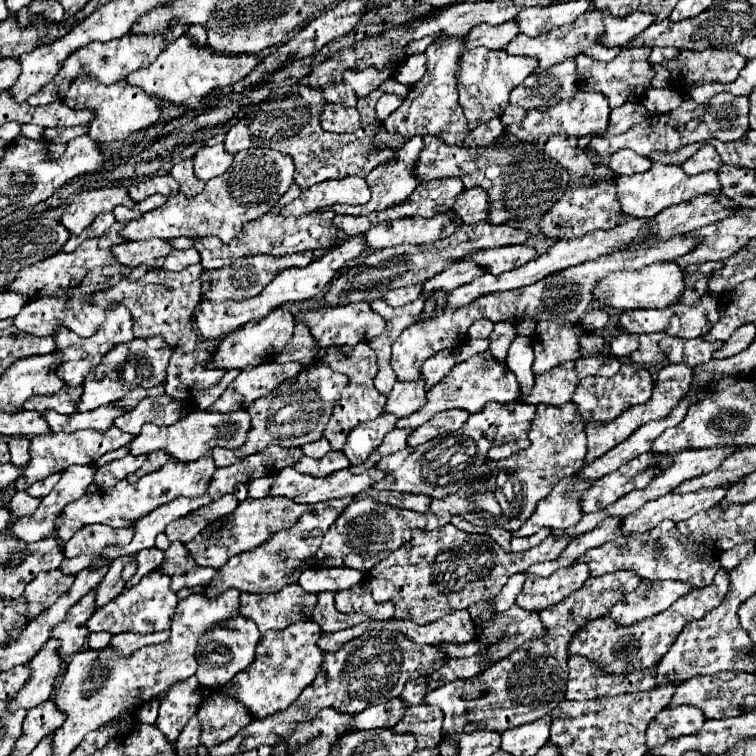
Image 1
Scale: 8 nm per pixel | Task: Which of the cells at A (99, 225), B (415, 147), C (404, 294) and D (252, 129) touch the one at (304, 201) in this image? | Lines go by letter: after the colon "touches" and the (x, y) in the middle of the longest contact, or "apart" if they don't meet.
A: apart
B: touches (357, 205)
C: apart
D: touches (333, 178)

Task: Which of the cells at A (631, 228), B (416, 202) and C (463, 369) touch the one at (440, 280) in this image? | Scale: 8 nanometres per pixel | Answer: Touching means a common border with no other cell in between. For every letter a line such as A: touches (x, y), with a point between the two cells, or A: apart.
A: touches (468, 282)
B: apart
C: apart

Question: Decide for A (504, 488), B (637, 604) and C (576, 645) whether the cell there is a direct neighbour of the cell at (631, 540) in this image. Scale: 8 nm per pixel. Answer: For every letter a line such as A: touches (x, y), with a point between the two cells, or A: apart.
A: apart
B: touches (668, 579)
C: touches (709, 583)

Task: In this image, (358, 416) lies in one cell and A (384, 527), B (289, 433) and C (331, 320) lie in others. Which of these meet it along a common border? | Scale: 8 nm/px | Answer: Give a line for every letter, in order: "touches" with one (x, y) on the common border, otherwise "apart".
A: apart
B: touches (340, 392)
C: touches (342, 344)

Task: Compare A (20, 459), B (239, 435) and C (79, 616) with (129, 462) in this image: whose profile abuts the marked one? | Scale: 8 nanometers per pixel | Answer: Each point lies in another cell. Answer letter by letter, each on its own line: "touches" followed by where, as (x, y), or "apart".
A: apart
B: touches (138, 454)
C: apart

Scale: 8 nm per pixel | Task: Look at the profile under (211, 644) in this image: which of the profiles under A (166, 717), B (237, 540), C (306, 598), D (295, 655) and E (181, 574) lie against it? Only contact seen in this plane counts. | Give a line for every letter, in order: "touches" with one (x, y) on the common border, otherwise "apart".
A: touches (198, 681)
B: apart
C: touches (253, 622)
D: touches (247, 667)
E: apart

